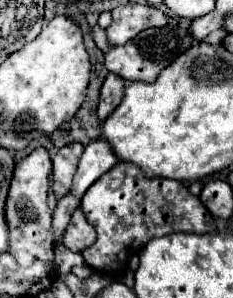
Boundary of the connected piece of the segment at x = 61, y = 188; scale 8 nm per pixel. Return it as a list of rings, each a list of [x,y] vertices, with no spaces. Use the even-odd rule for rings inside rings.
[[[70,143],[70,145],[64,145],[62,149],[58,149],[58,153],[54,155],[54,159],[52,159],[52,163],[54,163],[52,191],[54,191],[56,199],[62,199],[68,193],[72,177],[78,167],[78,161],[82,157],[82,151],[84,151],[82,143]]]

